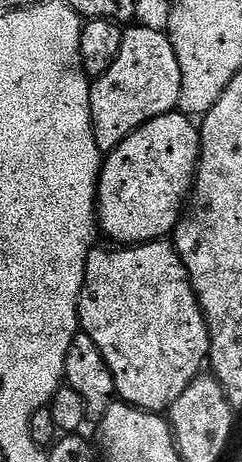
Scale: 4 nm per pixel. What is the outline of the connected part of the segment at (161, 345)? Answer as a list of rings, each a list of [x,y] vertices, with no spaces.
[[[166,239],[150,244],[123,246],[119,252],[92,247],[85,266],[85,282],[79,295],[79,326],[82,335],[97,342],[113,374],[116,397],[143,412],[166,413],[185,394],[185,386],[204,371],[211,355],[211,335],[191,279],[174,243]]]

